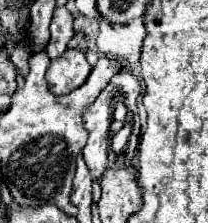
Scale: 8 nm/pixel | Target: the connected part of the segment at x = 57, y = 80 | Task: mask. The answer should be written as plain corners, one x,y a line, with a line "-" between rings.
67,49
61,57
51,61
47,69
47,83
53,95
65,95
85,83
91,73
91,65
81,49

